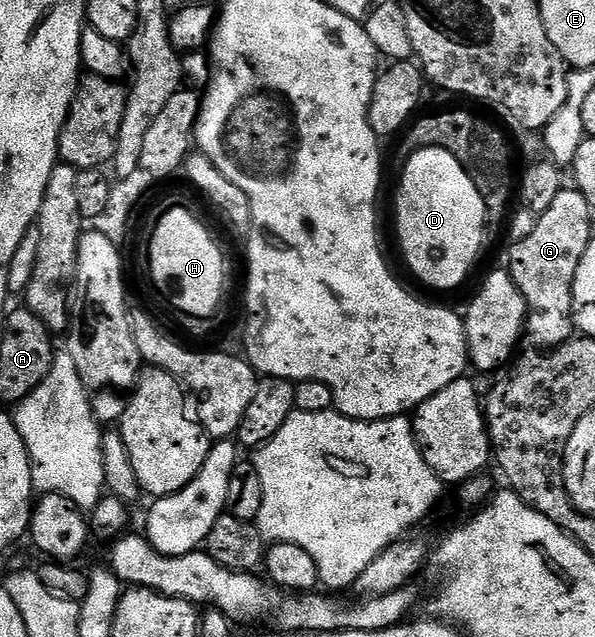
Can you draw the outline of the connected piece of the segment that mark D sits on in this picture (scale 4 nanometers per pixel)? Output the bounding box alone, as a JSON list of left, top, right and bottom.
[394,148,488,288]

